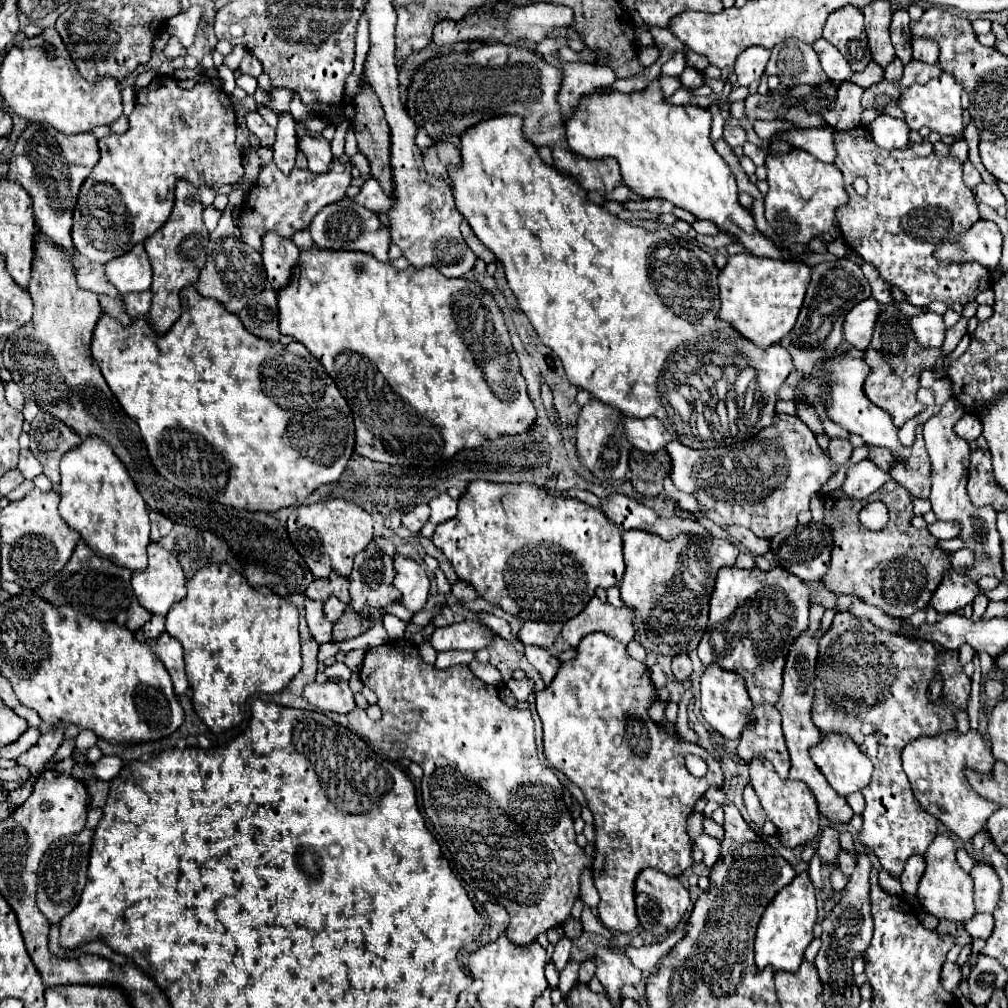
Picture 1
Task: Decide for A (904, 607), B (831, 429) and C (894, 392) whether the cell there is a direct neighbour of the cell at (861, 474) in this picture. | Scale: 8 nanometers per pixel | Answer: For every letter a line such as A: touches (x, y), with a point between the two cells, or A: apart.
A: touches (868, 495)
B: apart
C: apart

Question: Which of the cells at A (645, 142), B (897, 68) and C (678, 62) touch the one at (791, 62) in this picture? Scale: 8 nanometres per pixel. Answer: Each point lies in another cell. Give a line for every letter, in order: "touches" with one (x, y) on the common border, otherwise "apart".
A: apart
B: apart
C: apart

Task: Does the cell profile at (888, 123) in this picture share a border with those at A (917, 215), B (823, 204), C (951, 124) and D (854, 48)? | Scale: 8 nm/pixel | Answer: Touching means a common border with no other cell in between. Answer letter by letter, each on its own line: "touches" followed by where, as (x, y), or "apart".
A: touches (881, 146)
B: apart
C: touches (906, 124)
D: apart

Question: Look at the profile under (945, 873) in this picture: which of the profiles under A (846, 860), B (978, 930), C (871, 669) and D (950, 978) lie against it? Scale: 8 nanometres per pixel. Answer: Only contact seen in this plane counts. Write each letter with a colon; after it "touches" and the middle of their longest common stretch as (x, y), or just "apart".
A: apart
B: touches (969, 918)
C: touches (931, 842)
D: apart

